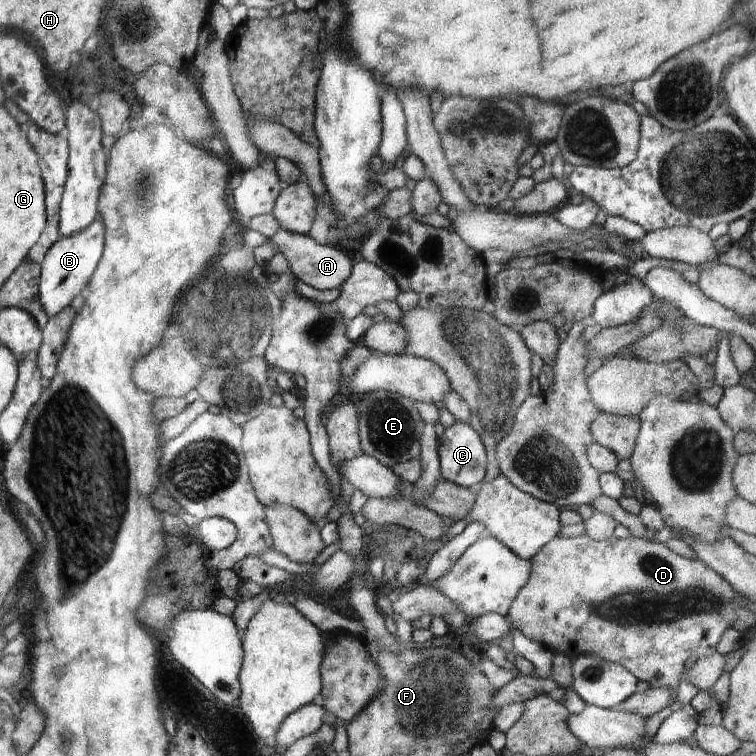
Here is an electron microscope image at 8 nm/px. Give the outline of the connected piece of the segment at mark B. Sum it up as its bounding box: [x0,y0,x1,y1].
[39,216,105,317]

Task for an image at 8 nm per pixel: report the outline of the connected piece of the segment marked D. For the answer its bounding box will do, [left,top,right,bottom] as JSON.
[509,535,742,690]

